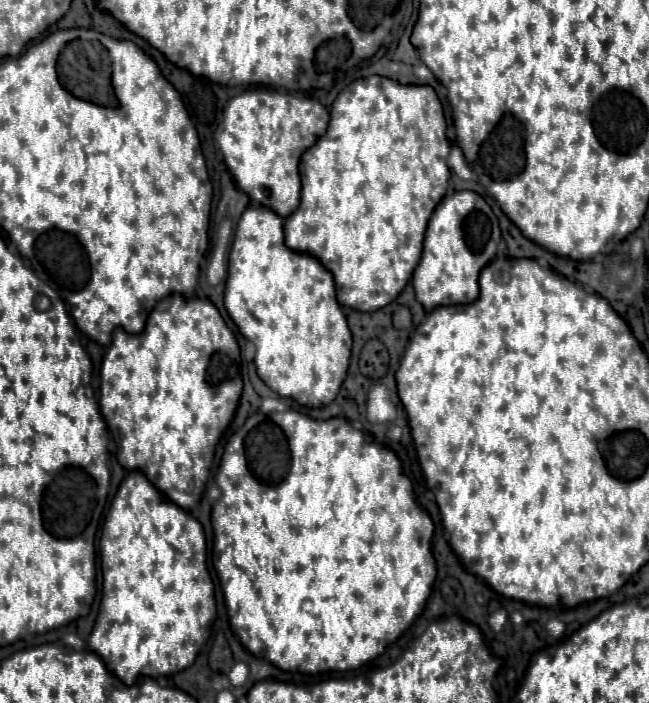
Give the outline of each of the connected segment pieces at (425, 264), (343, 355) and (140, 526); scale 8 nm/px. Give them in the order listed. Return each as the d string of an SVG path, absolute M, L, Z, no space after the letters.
M451 192L437 204L423 240L421 262L413 272L415 298L427 308L473 304L479 296L479 274L495 258L501 242L499 222L489 204L475 192Z
M251 206L237 222L229 252L225 308L239 332L255 344L257 374L273 392L309 408L323 408L335 400L351 358L351 332L335 298L333 276L313 256L293 252L285 246L283 220L269 208Z
M131 472L119 486L109 514L105 516L99 548L103 598L101 614L97 616L97 624L87 640L89 650L97 652L97 656L105 660L109 672L127 686L131 686L137 676L167 676L193 664L197 656L197 648L193 644L215 618L213 582L205 566L207 544L201 524L153 488L141 472Z

